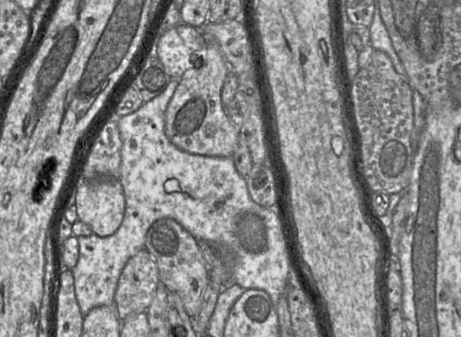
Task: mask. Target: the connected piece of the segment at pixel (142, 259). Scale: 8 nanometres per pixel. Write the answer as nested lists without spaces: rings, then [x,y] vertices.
[[[144,248],[128,260],[119,277],[114,297],[119,319],[123,321],[131,314],[146,312],[159,284],[158,266],[149,251]]]

